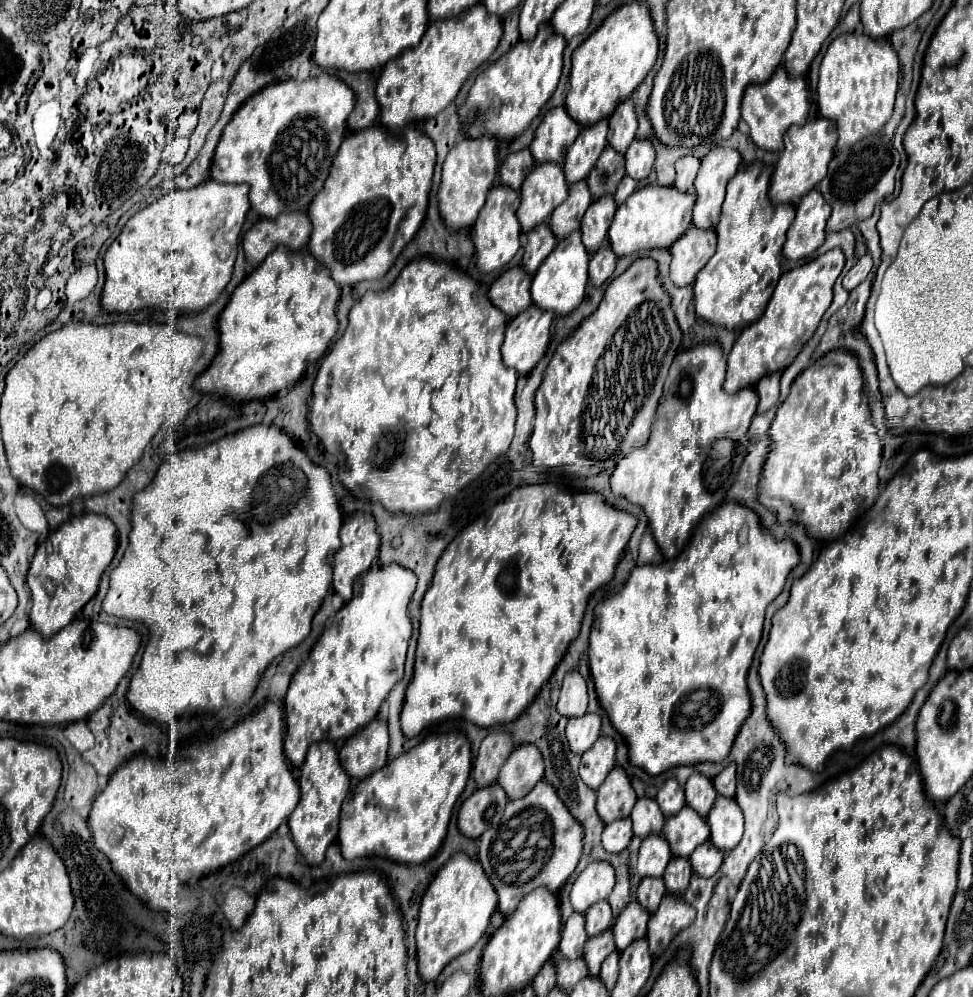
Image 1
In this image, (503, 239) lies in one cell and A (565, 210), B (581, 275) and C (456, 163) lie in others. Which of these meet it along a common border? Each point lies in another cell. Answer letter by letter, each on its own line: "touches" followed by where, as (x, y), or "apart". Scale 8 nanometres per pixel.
A: apart
B: apart
C: touches (482, 206)

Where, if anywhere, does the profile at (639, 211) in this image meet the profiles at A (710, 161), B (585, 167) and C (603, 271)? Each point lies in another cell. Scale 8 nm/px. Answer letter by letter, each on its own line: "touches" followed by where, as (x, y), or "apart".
A: touches (693, 207)
B: apart
C: touches (611, 248)

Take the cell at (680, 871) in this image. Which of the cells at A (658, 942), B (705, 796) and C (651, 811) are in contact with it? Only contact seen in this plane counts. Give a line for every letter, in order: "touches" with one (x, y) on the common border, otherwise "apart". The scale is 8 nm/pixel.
A: touches (674, 894)
B: apart
C: apart

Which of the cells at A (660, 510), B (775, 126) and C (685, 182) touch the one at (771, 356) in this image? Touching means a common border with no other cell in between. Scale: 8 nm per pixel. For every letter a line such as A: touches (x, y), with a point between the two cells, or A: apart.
A: touches (724, 380)
B: apart
C: apart

